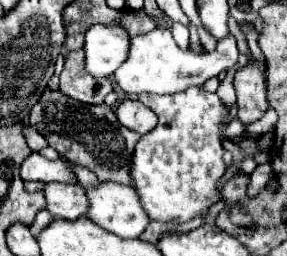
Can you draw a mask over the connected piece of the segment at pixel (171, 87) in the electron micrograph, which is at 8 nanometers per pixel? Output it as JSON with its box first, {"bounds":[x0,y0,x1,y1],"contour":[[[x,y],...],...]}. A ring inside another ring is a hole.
{"bounds":[114,28,238,94],"contour":[[[156,28],[144,36],[130,38],[130,54],[128,60],[114,72],[116,84],[126,94],[176,94],[192,86],[202,86],[208,78],[218,76],[220,72],[228,72],[238,62],[238,48],[234,36],[220,40],[218,48],[212,54],[194,54],[192,50],[182,50],[174,42],[170,30]]]}

